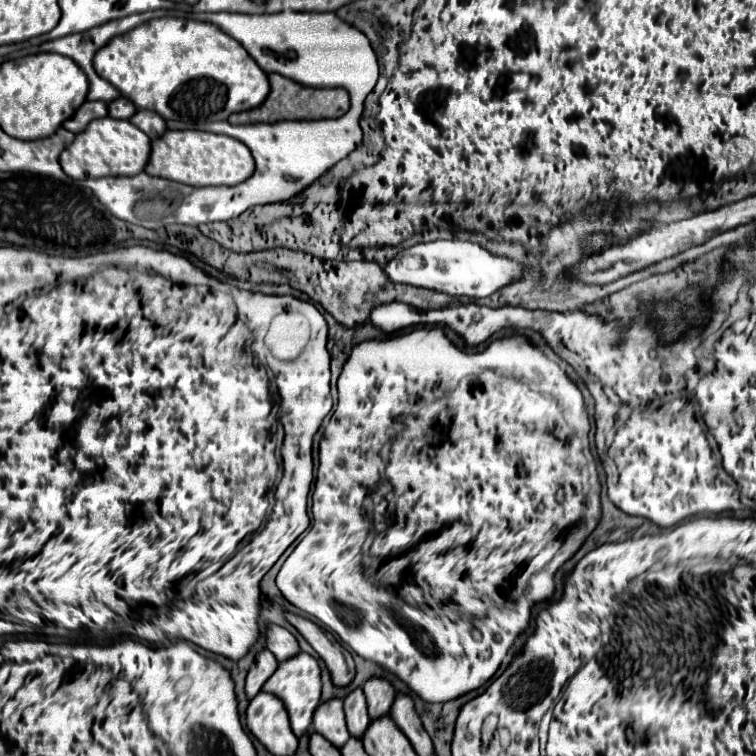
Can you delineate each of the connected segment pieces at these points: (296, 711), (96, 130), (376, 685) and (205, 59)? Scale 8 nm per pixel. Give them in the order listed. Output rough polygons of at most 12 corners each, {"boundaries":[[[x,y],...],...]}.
{"boundaries":[[[298,652],[262,690],[290,710],[294,734],[312,726],[320,704],[318,662]],[[92,120],[62,152],[74,180],[144,170],[152,140],[130,120]],[[384,678],[362,686],[370,718],[390,714],[394,688]],[[154,18],[94,68],[164,120],[260,106],[268,76],[218,26]]]}

